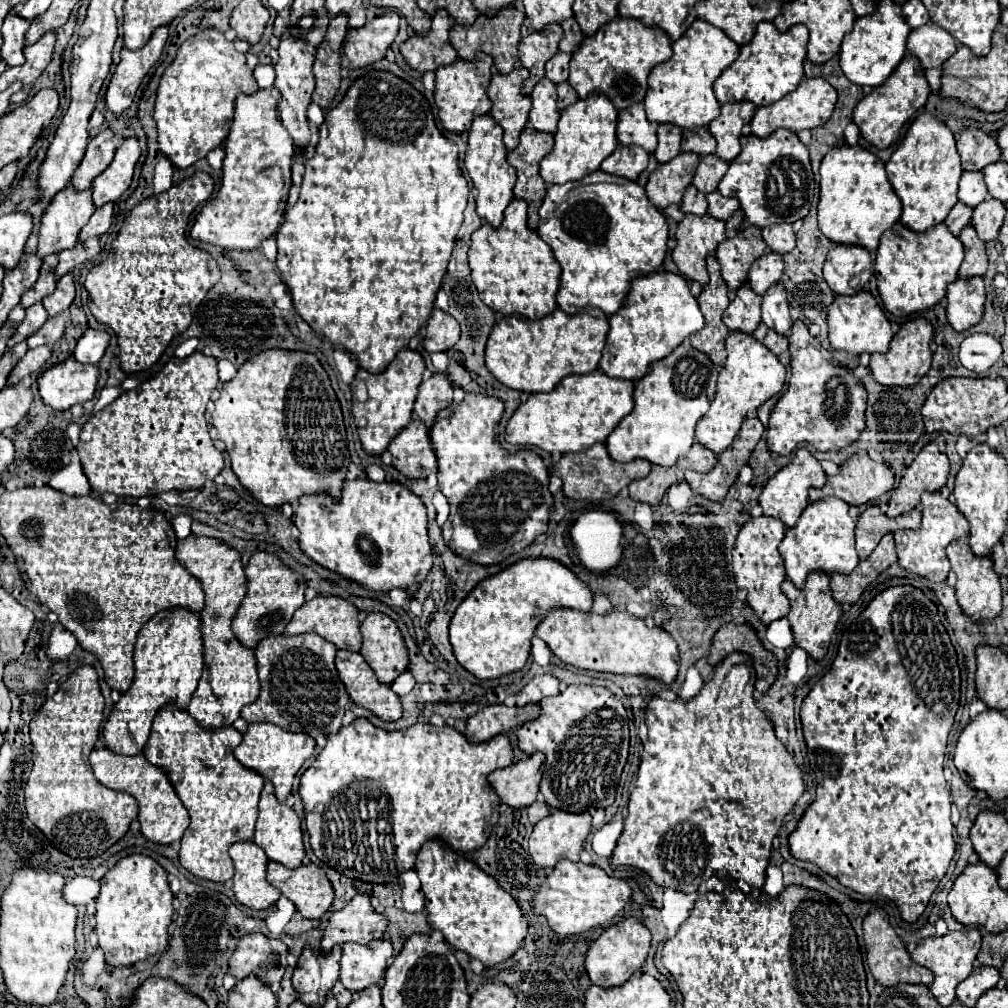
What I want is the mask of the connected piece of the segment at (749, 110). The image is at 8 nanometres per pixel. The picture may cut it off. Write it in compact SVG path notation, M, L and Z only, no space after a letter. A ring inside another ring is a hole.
M729 102L721 106L721 114L709 124L713 138L717 140L717 156L731 162L739 154L739 136L743 126L751 122L755 114L753 102Z

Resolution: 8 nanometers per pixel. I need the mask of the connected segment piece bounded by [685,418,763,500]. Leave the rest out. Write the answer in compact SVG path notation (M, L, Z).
M745 418L737 434L737 440L719 456L713 470L705 474L685 470L685 480L689 482L691 490L709 500L723 500L729 486L737 480L739 470L747 464L761 434L763 424L759 422L759 418Z

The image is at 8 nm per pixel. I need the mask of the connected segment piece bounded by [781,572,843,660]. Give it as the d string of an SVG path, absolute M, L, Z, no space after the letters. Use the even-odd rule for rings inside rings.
M813 572L813 576L809 576L809 580L805 582L805 588L793 588L793 584L789 584L789 580L785 580L781 584L781 590L791 600L791 610L789 610L787 618L791 622L795 644L801 646L811 658L821 660L827 654L831 634L833 634L841 614L843 614L841 604L837 604L831 596L829 576L825 576L825 572Z

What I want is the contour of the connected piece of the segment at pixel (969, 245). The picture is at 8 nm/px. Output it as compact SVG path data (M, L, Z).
M967 224L961 230L959 240L965 246L965 260L959 268L959 278L969 278L969 276L983 276L987 270L987 254L985 254L985 242L979 240L975 228Z

